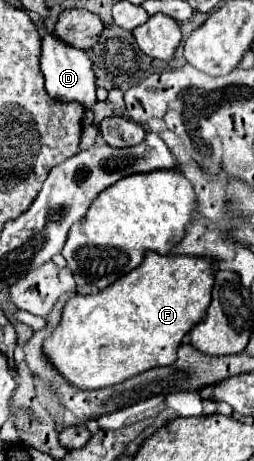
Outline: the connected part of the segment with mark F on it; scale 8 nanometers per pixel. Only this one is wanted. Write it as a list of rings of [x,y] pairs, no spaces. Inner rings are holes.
[[[148,252],[146,260],[134,268],[134,272],[128,272],[126,276],[118,278],[114,284],[110,284],[108,288],[100,290],[98,294],[88,294],[90,298],[84,298],[84,296],[74,296],[66,302],[64,310],[62,310],[62,316],[60,316],[60,324],[52,330],[52,334],[46,338],[44,346],[42,346],[42,354],[46,356],[46,360],[60,372],[60,376],[64,380],[68,380],[72,386],[80,388],[80,390],[100,390],[100,388],[108,388],[108,386],[114,386],[114,384],[120,384],[132,376],[138,376],[150,368],[158,368],[158,366],[170,366],[176,362],[176,350],[184,338],[186,332],[192,330],[194,324],[198,324],[204,314],[206,314],[206,308],[210,304],[210,298],[212,298],[212,286],[214,286],[214,276],[212,276],[212,270],[210,270],[212,262],[206,260],[206,258],[190,258],[190,256],[158,256],[154,252]]]

